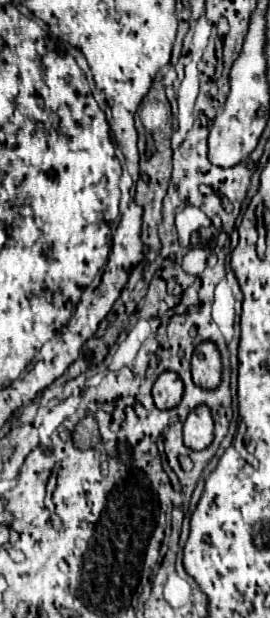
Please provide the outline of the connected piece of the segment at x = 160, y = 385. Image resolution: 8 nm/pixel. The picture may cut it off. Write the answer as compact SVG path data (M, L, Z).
M162 372L152 388L156 408L170 410L170 408L178 406L182 392L184 392L184 384L182 384L180 376L176 372Z

